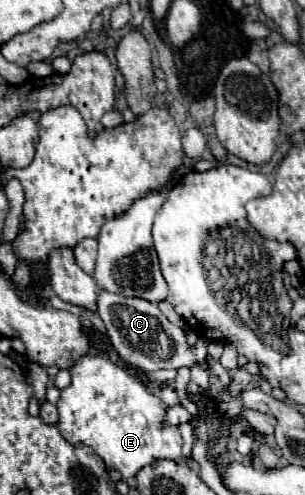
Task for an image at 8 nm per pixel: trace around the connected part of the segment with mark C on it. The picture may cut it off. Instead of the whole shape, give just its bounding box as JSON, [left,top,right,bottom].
[98,291,208,371]

